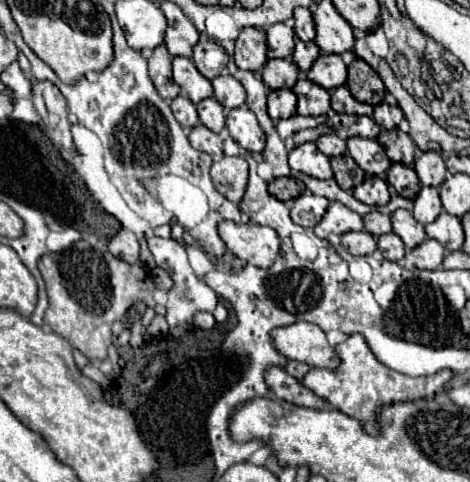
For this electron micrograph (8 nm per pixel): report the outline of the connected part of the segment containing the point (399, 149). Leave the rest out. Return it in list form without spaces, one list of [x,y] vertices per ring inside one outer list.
[[[399,128],[393,130],[381,130],[377,136],[379,144],[385,148],[391,162],[399,162],[409,166],[415,158],[415,142],[409,138],[409,134],[401,132]]]

